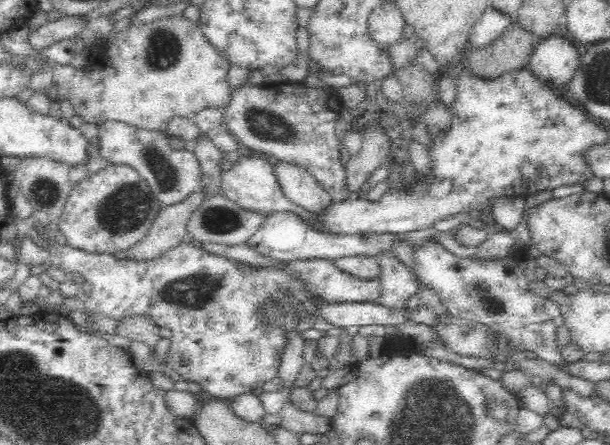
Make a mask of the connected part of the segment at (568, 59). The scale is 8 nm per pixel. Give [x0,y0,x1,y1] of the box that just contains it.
[528,30,580,88]

